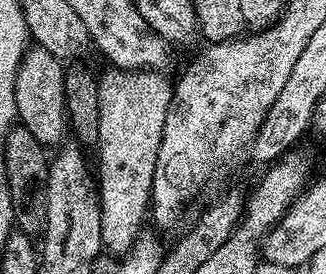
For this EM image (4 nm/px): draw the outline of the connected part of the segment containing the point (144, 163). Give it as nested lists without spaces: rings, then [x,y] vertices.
[[[109,69],[105,76],[101,75],[98,89],[99,99],[99,137],[95,148],[95,182],[97,198],[101,204],[101,246],[106,252],[124,257],[137,243],[142,234],[141,226],[151,211],[153,198],[153,178],[155,177],[155,161],[159,153],[159,145],[169,107],[173,104],[172,82],[161,76],[156,70],[118,71]]]

